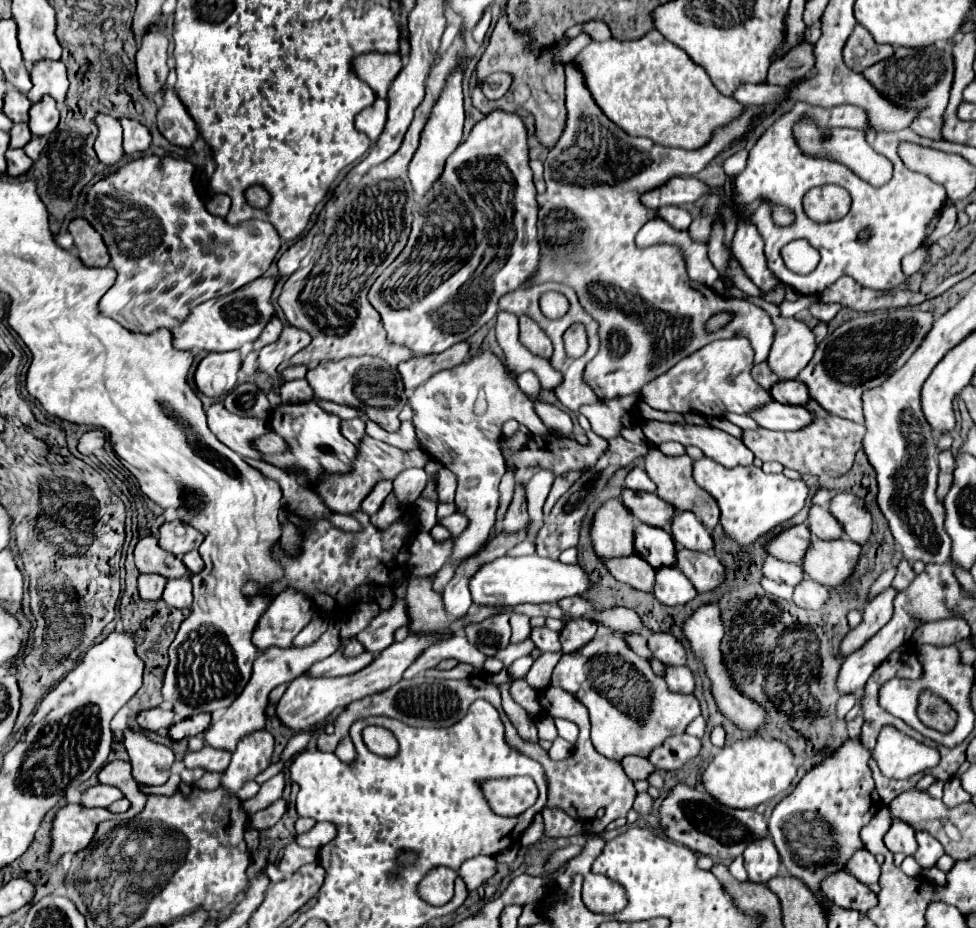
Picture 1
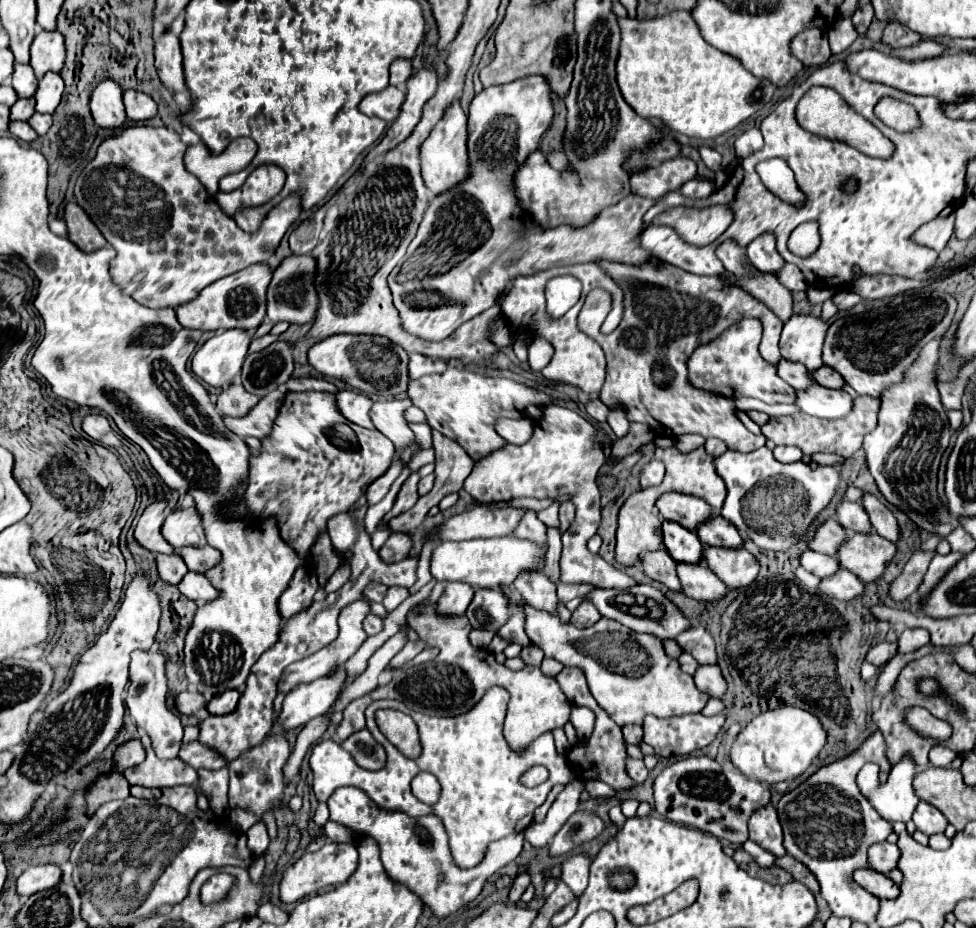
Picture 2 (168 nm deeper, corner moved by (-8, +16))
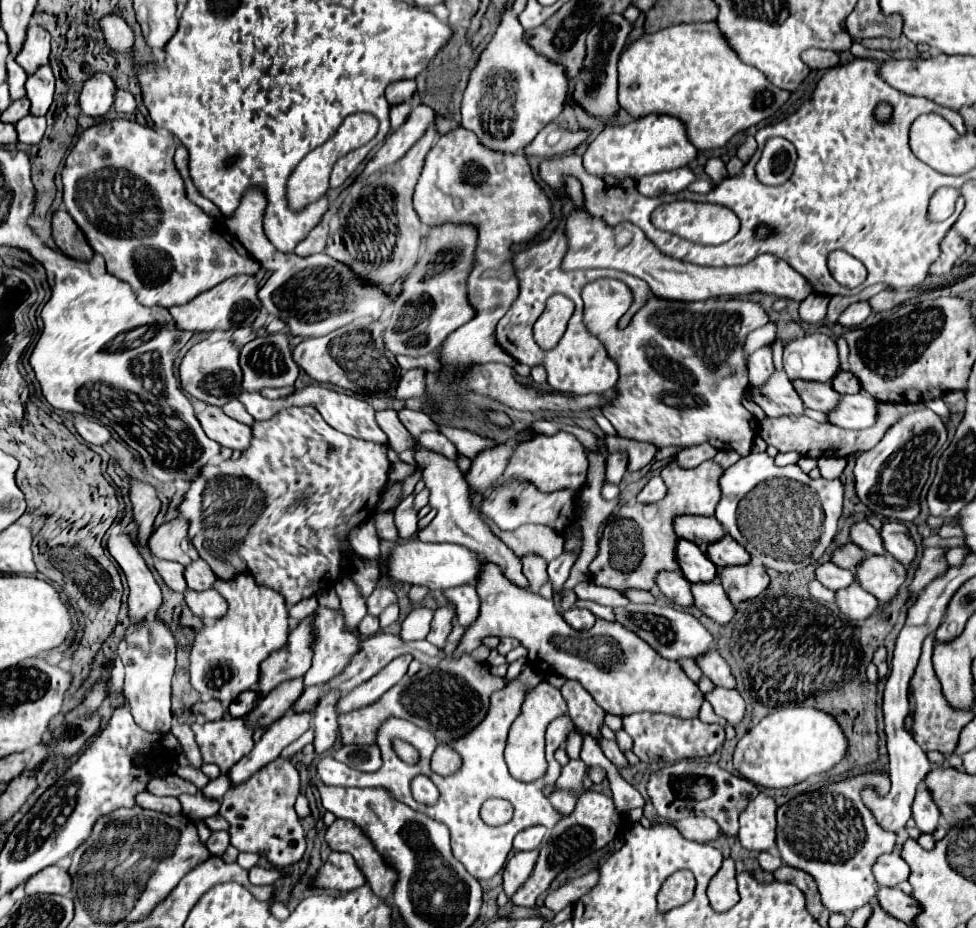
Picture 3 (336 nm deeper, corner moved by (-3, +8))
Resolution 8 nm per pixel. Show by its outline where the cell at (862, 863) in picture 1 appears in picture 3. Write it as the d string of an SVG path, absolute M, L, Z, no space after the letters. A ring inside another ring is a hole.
M891 852L891 854L883 854L875 866L873 866L873 874L877 878L877 882L881 886L897 886L901 882L905 882L911 874L911 870L907 868L907 864L901 860L899 854Z

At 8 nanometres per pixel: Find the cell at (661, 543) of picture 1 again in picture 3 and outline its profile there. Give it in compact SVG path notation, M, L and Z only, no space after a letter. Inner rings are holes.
M679 540L677 562L689 582L713 582L717 578L717 566L689 540Z

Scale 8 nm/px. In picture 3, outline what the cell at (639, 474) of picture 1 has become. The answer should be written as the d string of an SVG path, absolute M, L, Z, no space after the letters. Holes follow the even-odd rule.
M655 476L655 478L651 478L649 484L641 490L641 494L637 496L637 502L645 502L645 504L649 504L649 502L659 502L665 494L667 494L665 482L663 482L659 476Z

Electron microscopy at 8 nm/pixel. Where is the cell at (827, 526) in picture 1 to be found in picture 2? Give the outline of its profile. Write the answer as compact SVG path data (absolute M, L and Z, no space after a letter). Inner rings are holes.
M842 500L842 502L836 506L836 520L840 522L840 526L842 526L848 534L856 534L856 532L868 534L868 532L872 530L870 520L868 520L868 514L866 514L866 510L862 508L862 504L858 504L858 502Z

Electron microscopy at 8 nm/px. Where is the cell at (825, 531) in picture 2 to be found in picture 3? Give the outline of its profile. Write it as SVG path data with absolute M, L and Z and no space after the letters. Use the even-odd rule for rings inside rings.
M853 542L845 544L843 548L835 550L835 554L833 554L833 562L835 562L837 566L849 568L849 570L855 570L865 558L867 558L867 554L865 554L859 546L855 546Z

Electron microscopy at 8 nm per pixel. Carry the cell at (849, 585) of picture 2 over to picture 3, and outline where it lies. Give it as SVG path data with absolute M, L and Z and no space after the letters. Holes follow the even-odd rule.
M855 582L849 588L837 592L837 606L851 620L867 620L877 614L879 600L873 594L865 592L859 582Z

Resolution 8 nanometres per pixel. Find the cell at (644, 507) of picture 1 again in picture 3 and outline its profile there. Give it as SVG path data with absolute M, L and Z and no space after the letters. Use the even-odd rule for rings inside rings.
M679 516L675 520L675 532L679 534L679 538L695 542L699 548L703 548L703 552L707 550L709 544L713 544L725 536L725 530L719 524L719 520L715 520L715 516L711 516L711 518Z

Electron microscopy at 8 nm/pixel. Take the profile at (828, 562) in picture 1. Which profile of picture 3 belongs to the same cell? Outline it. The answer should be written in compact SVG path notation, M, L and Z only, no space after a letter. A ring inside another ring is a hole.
M873 554L859 564L855 574L859 584L883 604L891 602L897 596L899 586L907 578L907 570L903 568L903 564L895 562L891 556Z

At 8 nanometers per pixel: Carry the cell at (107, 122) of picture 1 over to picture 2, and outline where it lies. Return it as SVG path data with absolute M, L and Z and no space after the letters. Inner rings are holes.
M104 80L94 88L92 98L90 98L90 110L96 120L96 126L104 130L122 128L128 120L124 112L122 90L112 80Z

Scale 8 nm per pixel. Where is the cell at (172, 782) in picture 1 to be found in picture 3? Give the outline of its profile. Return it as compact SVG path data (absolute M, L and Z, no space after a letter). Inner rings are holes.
M169 774L163 778L153 778L147 786L147 790L155 796L181 796L181 794L197 794L199 788L177 774Z

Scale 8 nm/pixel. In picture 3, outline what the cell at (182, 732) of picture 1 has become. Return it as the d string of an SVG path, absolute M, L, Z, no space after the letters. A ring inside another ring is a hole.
M247 690L247 692L239 694L239 698L229 706L229 714L231 716L245 716L251 712L251 708L255 708L257 700L259 700L259 694L253 690Z

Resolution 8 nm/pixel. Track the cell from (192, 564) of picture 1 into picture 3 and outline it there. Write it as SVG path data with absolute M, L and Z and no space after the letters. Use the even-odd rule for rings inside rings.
M195 560L185 568L185 580L191 590L201 592L201 590L209 590L217 578L203 560Z

